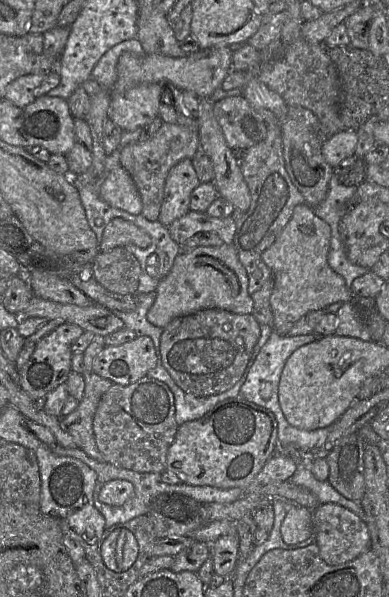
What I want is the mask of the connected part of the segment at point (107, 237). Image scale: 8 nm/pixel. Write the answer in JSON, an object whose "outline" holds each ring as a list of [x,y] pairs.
{"outline":[[[115,218],[104,230],[99,250],[107,252],[116,247],[125,247],[128,244],[147,248],[151,244],[151,237],[134,223],[122,218]]]}

